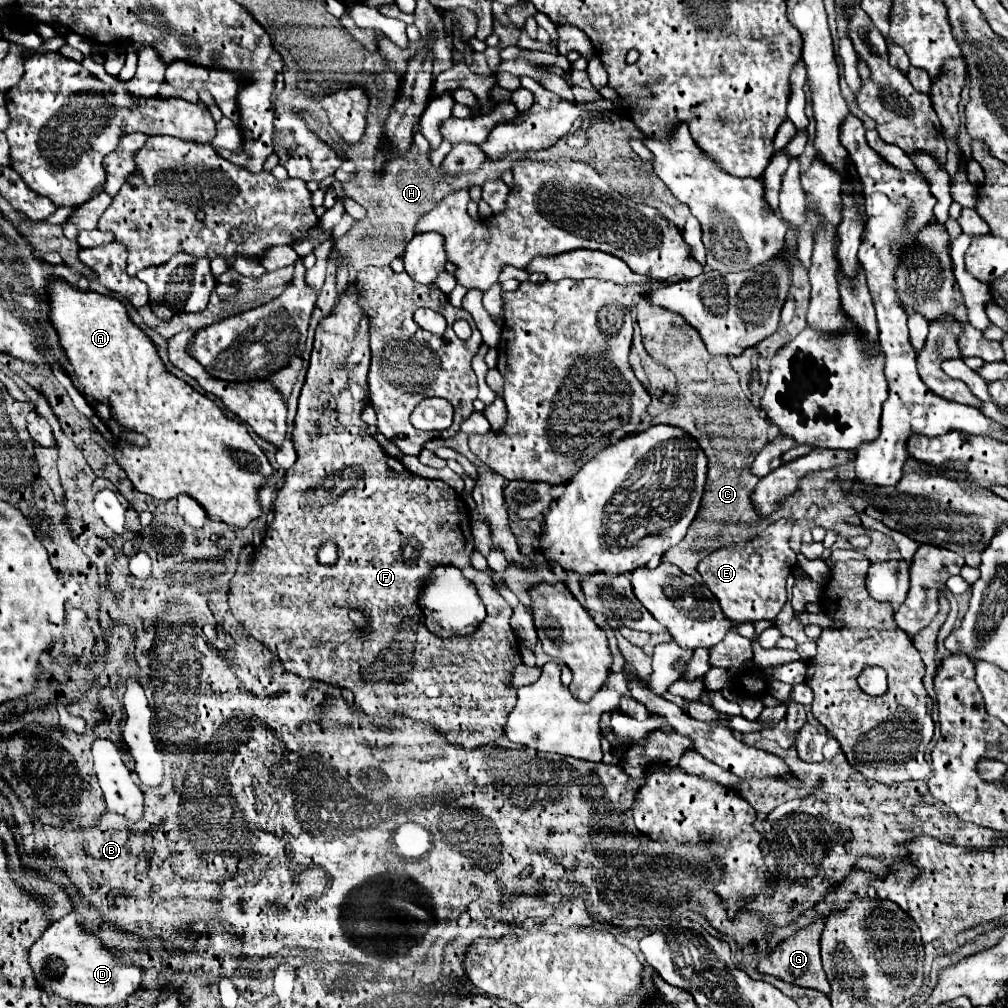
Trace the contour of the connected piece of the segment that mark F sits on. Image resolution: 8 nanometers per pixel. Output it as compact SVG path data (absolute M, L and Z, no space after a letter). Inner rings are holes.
M349 286L349 290L343 296L339 296L331 316L321 320L321 324L315 332L315 346L313 346L313 352L311 352L311 366L307 370L307 380L305 380L305 386L303 386L301 396L299 396L299 410L297 410L295 430L293 430L293 446L295 446L295 452L297 452L297 462L287 472L283 488L277 490L275 518L271 522L271 532L263 538L263 544L257 552L253 552L251 548L245 548L241 552L237 574L231 580L231 592L229 592L231 612L251 636L255 636L265 648L269 648L281 660L281 664L287 672L297 674L301 678L313 678L313 680L321 680L321 682L351 690L353 698L355 698L355 704L365 714L381 716L381 718L393 718L395 714L401 714L401 716L413 718L419 724L433 726L437 732L441 732L445 736L445 740L449 744L455 744L455 746L461 746L461 748L467 748L467 750L485 746L485 744L493 744L503 734L501 728L505 724L505 716L509 716L509 712L513 710L513 704L517 702L515 690L507 688L507 684L511 680L511 672L521 664L519 642L515 638L515 632L509 626L509 618L511 618L513 610L509 608L505 598L493 588L493 582L489 580L489 576L471 566L469 556L473 552L473 536L471 536L467 504L463 502L463 498L451 486L447 486L443 480L429 480L429 478L421 478L421 476L409 472L399 460L385 456L385 452L379 446L375 446L375 450L371 452L371 458L363 456L365 462L361 460L361 464L359 464L361 468L357 466L353 470L353 478L337 478L337 440L339 440L339 446L343 446L349 440L353 442L353 438L357 438L357 436L359 438L369 438L369 436L359 434L365 428L365 424L361 420L361 410L369 402L369 394L365 392L365 386L360 386L350 378L346 365L346 360L349 364L349 358L369 358L369 320L363 314L363 310L359 308L359 294L355 292L353 286ZM325 540L333 540L339 546L339 560L333 566L321 566L317 562L317 550ZM439 564L449 564L449 566L459 568L475 584L477 592L481 594L483 604L487 606L487 618L481 624L481 628L477 628L477 632L473 632L473 636L465 636L465 638L455 638L453 636L449 640L441 640L437 636L431 636L431 632L425 628L425 616L421 616L421 610L417 608L417 596L419 596L419 588L421 588L421 578L427 576ZM351 610L363 610L363 612L369 612L369 616L373 616L373 636L361 636L361 632L357 632L357 628L353 628L353 621L349 617Z

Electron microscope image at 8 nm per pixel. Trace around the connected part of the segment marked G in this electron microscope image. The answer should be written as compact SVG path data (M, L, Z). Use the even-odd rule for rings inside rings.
M817 920L815 924L811 924L807 930L799 930L795 936L787 938L785 942L781 942L777 946L777 950L769 956L765 956L759 964L757 964L757 972L759 974L769 974L773 978L779 978L783 982L789 982L793 986L803 986L803 988L813 988L819 990L823 994L831 992L831 986L827 982L825 970L821 966L821 956L819 956L819 936L823 932L823 922L825 920Z

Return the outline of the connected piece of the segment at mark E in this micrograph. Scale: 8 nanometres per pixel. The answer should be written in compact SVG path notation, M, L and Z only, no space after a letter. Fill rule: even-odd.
M785 520L771 524L759 538L735 544L735 548L723 548L709 554L699 564L699 574L705 586L715 594L721 604L721 610L727 620L741 624L741 622L757 622L757 620L771 620L781 612L783 604L787 602L787 576L793 572L797 578L805 578L805 570L797 562L797 554L789 548L791 526Z

